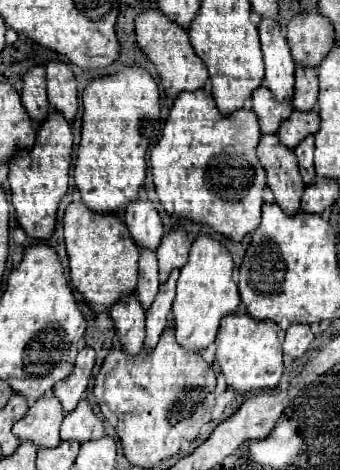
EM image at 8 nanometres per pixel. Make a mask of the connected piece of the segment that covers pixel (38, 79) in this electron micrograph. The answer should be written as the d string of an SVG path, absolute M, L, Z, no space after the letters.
M42 64L30 66L22 82L22 104L32 120L42 122L50 110L46 98L46 68Z

